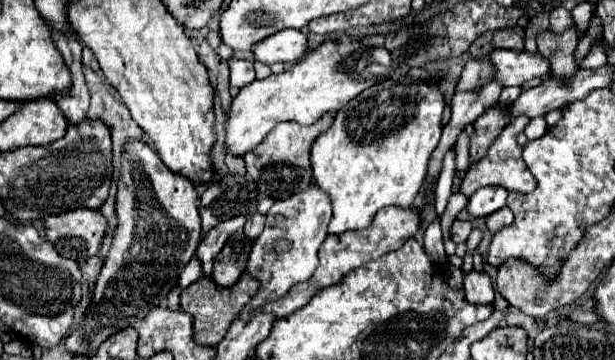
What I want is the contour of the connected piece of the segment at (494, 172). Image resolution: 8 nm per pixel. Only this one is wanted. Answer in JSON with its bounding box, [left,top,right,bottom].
[460,117,536,197]

